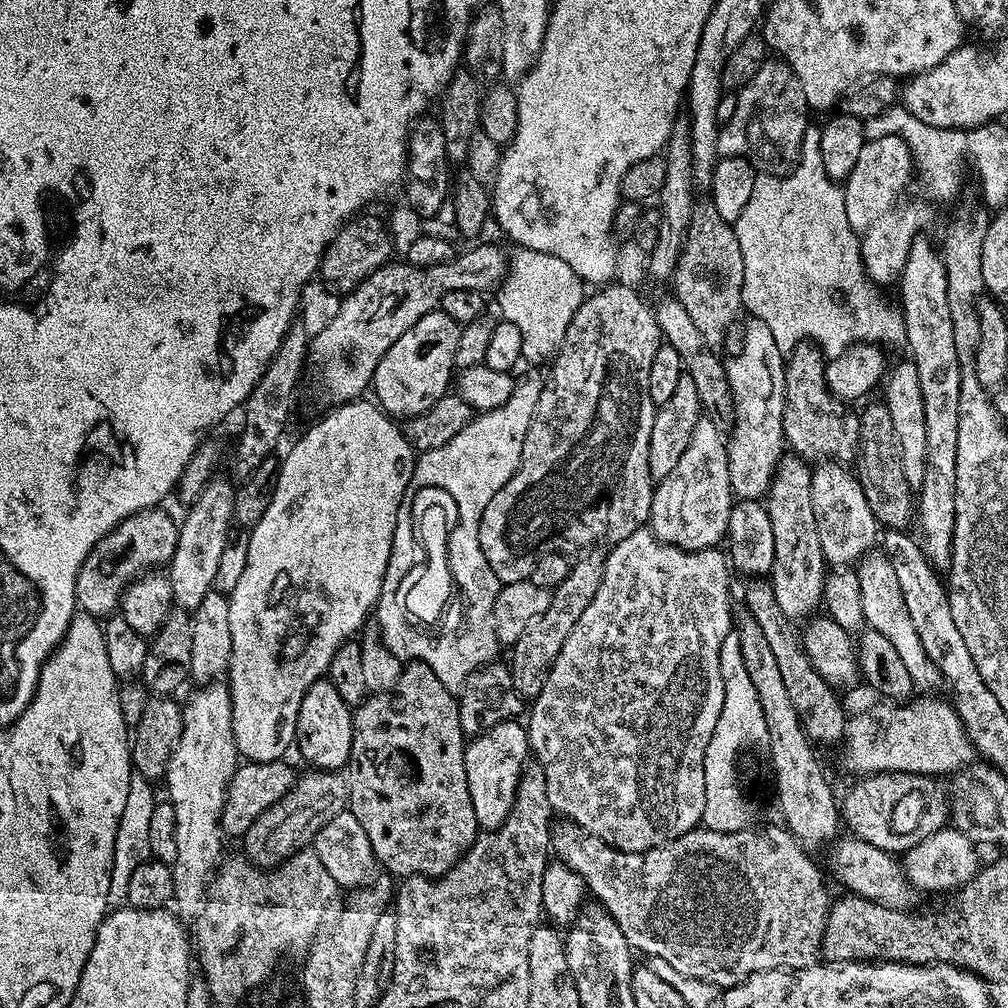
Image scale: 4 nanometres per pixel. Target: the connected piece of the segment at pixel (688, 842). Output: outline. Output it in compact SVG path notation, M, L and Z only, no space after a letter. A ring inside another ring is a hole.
M556 822L552 826L551 851L559 863L570 866L584 879L585 889L592 892L595 899L611 914L614 922L618 922L618 930L626 934L626 942L637 953L645 952L648 958L662 958L662 962L667 962L678 970L686 978L701 980L707 984L713 984L717 990L727 990L736 984L741 984L746 978L750 978L759 972L766 970L778 970L787 968L795 970L798 968L808 968L811 964L817 963L821 959L824 946L824 931L828 921L828 910L830 907L830 895L828 888L824 885L824 876L820 873L820 868L808 857L809 849L801 844L787 827L779 826L772 833L755 832L755 827L749 826L741 832L715 832L703 826L697 826L666 842L662 846L654 846L645 852L619 852L610 844L605 844L602 838L591 836L585 828L579 828L577 824L571 822Z

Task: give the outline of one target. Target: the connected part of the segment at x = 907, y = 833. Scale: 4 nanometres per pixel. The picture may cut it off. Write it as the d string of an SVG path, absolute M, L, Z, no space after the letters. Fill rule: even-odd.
M880 772L876 775L865 775L857 779L857 784L842 796L839 805L842 824L851 835L858 837L862 842L870 842L870 846L878 846L878 850L886 850L893 854L908 852L918 842L930 838L939 828L945 827L950 820L950 796L939 784L939 779L931 775L902 772Z

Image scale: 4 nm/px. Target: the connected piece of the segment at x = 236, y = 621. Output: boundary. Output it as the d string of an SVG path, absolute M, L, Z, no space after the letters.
M368 398L349 400L346 404L335 405L317 424L312 424L300 436L300 441L280 460L280 473L274 490L274 498L270 506L266 506L266 514L248 532L250 554L246 554L246 570L242 570L242 578L238 586L228 596L230 606L230 662L226 673L228 693L232 699L232 729L236 751L245 761L254 763L277 761L285 755L287 748L293 747L298 722L298 706L302 706L302 698L316 680L327 673L330 662L338 650L338 646L353 639L365 627L370 613L375 609L376 600L380 597L382 582L386 574L386 566L390 562L390 550L394 542L394 526L398 518L398 506L402 506L402 498L406 494L406 486L410 486L410 478L414 474L417 453L411 442L404 436L404 429L393 417L389 416L379 403Z

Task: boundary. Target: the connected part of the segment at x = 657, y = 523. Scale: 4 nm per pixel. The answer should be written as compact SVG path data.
M702 418L694 426L690 446L678 458L678 466L653 487L648 524L663 544L673 544L688 552L714 548L727 537L733 503L725 433L714 421Z

